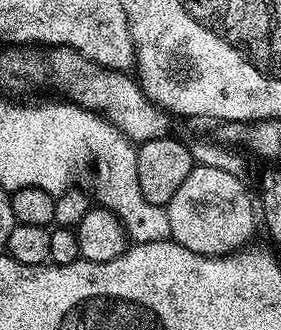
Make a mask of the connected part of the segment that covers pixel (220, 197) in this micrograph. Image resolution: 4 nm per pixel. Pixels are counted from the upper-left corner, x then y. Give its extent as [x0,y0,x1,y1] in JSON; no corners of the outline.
[166,164,258,256]

